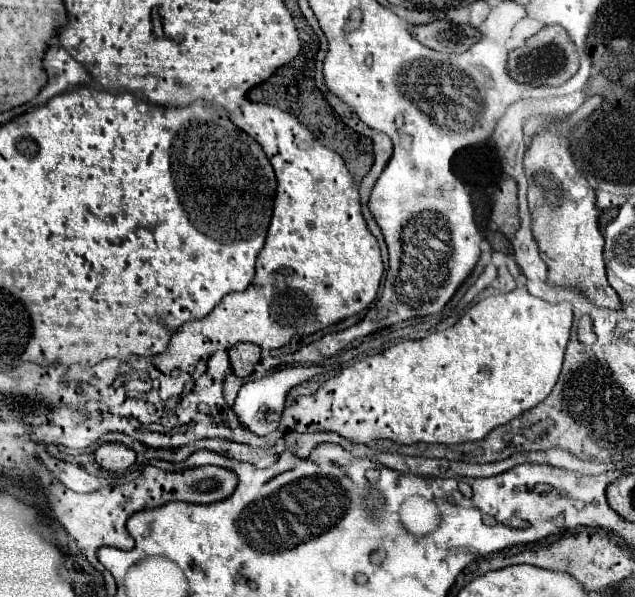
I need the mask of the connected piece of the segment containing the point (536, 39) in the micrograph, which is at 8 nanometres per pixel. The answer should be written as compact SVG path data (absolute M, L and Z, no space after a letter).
M550 25L532 35L522 47L508 53L508 73L514 81L526 85L548 85L558 87L566 83L578 71L578 53L572 45L572 39L560 25Z

